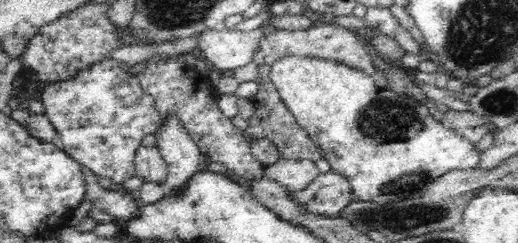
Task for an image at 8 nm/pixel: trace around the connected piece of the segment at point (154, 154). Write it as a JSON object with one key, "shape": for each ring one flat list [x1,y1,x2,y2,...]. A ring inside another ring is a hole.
{"shape":[[139,146,135,152,134,165,136,176,144,182,163,183,168,174,168,166,164,161,159,147]]}

